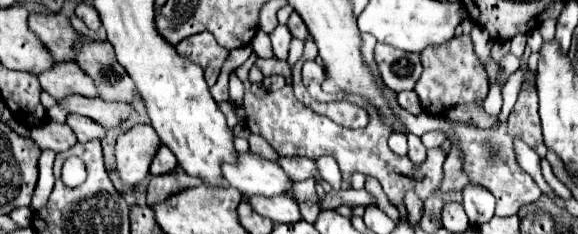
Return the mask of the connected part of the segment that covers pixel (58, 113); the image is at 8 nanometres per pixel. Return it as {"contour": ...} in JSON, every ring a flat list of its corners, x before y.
{"contour":[[56,104,55,106,47,110,47,121,65,123,68,114,69,113,68,111,66,111,66,109]]}

